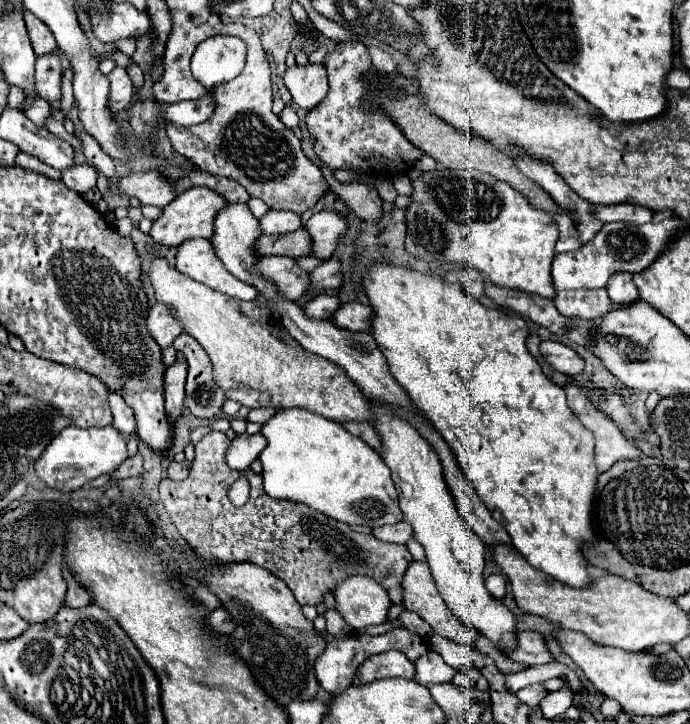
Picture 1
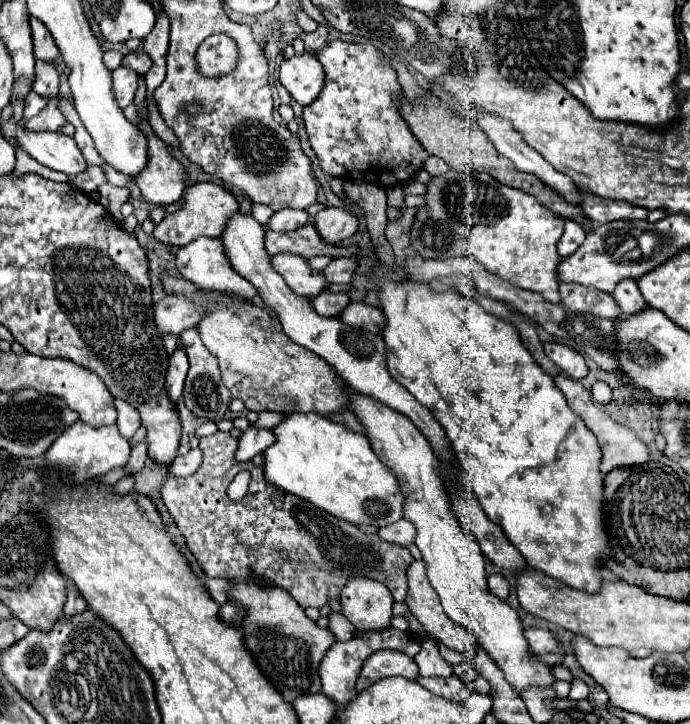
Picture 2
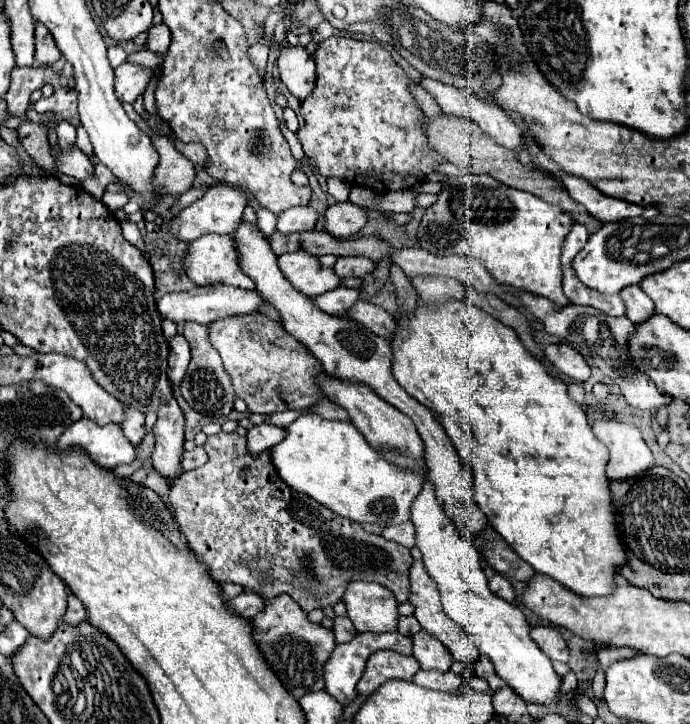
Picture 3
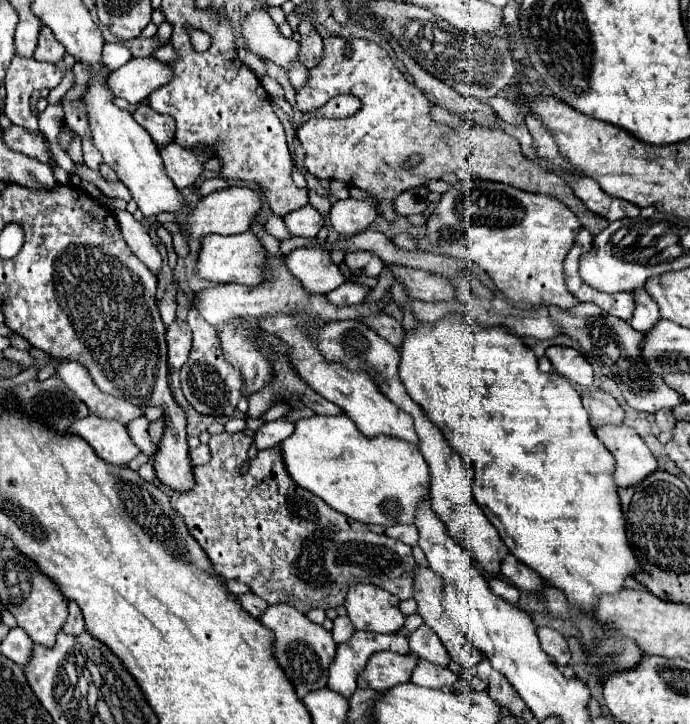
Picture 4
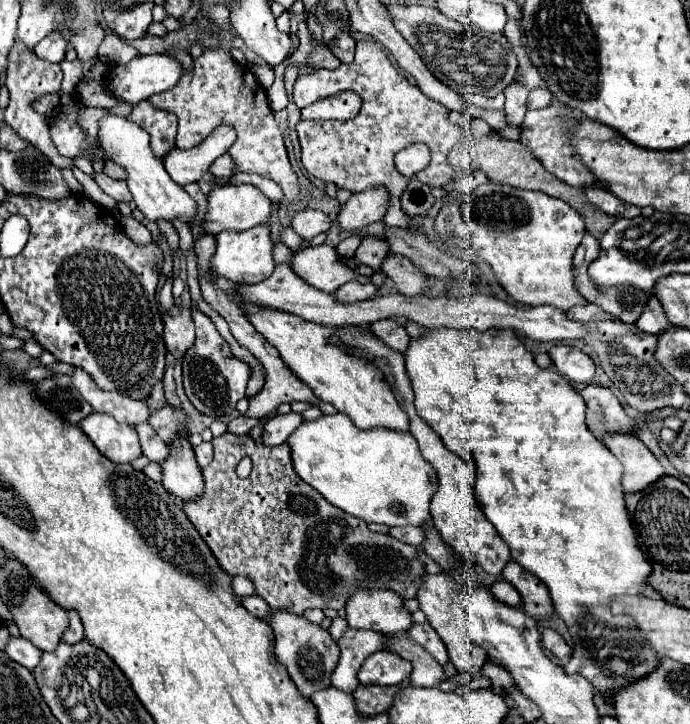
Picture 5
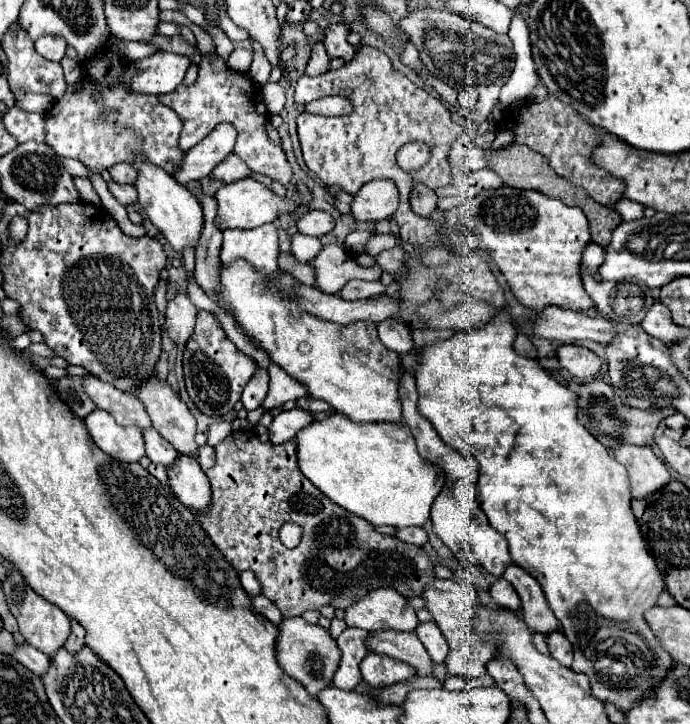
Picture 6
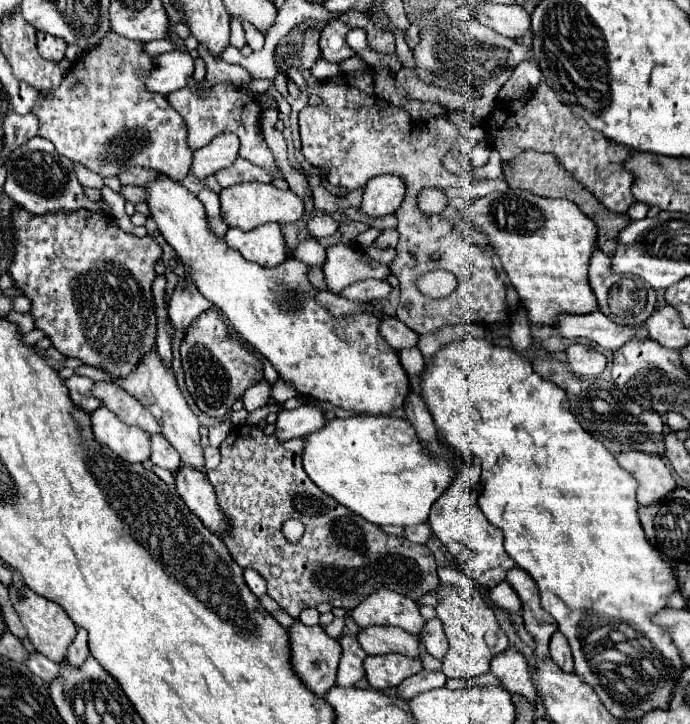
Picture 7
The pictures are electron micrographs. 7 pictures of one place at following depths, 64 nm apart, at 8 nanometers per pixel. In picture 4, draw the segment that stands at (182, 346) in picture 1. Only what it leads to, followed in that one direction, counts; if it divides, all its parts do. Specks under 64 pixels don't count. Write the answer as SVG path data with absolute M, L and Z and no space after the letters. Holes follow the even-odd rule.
M194 308L188 312L188 324L194 332L192 350L188 362L180 370L180 382L186 400L200 412L208 416L232 416L238 400L242 398L242 374L230 362L226 362L216 326L208 324Z

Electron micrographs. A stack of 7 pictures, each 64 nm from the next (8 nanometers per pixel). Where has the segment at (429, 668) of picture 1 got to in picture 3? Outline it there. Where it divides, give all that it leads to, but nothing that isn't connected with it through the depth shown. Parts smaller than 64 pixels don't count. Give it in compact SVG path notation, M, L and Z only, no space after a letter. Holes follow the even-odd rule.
M420 630L412 636L412 650L414 658L420 662L422 668L436 668L440 672L446 672L454 662L450 652L442 646L442 642L426 630Z

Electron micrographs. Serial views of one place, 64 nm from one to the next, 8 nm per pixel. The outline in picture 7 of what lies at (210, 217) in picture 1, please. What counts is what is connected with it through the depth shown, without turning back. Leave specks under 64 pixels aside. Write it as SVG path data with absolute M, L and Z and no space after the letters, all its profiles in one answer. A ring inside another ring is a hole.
M244 182L230 188L224 188L220 192L222 202L222 216L228 226L238 226L240 230L252 230L256 226L262 226L266 222L296 222L304 216L304 200L296 196L292 190L280 190L272 184L260 184L260 182Z

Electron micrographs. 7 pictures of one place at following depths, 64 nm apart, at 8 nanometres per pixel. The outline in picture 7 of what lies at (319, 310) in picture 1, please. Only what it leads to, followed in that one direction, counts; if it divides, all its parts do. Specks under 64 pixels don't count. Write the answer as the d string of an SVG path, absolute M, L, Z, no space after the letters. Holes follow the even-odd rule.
M360 280L356 284L350 284L348 288L344 288L340 294L348 300L356 300L356 302L378 302L384 300L390 294L392 286L386 280Z

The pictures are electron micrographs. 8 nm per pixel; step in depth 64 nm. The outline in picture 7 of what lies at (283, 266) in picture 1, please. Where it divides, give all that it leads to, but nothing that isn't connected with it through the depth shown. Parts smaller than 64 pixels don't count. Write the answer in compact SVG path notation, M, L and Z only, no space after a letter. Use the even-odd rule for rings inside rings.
M336 244L326 252L328 260L324 264L324 276L330 292L342 292L342 288L366 278L386 280L392 274L386 264L372 260L366 252L358 250L358 246Z

